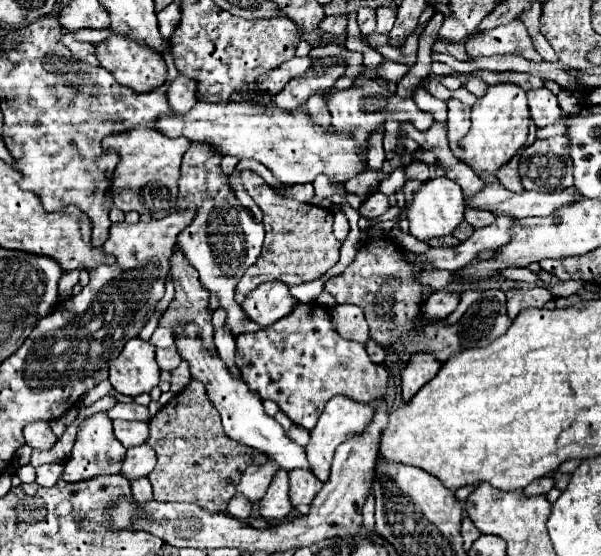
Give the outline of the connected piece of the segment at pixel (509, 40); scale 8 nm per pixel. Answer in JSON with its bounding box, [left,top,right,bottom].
[465,20,541,62]

